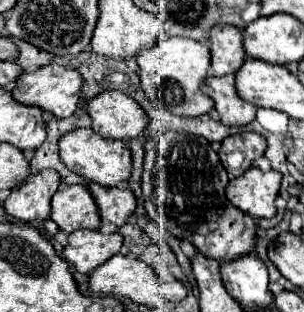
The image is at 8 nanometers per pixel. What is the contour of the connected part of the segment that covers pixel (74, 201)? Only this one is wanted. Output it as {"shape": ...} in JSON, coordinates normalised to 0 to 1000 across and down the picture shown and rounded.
{"shape":[[[211,593],[171,631],[171,708],[217,747],[329,734],[329,689],[296,612],[270,593]]]}

